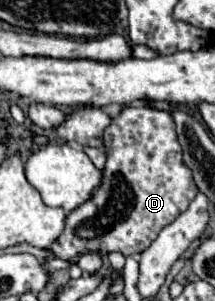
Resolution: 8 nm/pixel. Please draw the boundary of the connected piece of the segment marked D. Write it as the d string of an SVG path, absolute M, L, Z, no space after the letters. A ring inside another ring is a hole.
M126 105L124 111L112 119L110 127L104 131L106 167L104 179L90 201L74 209L66 217L66 227L62 235L48 247L58 259L70 259L82 251L120 251L122 255L142 253L158 233L170 225L180 213L184 213L190 201L198 195L190 169L182 161L182 147L176 139L176 125L168 111L160 111L148 105Z

